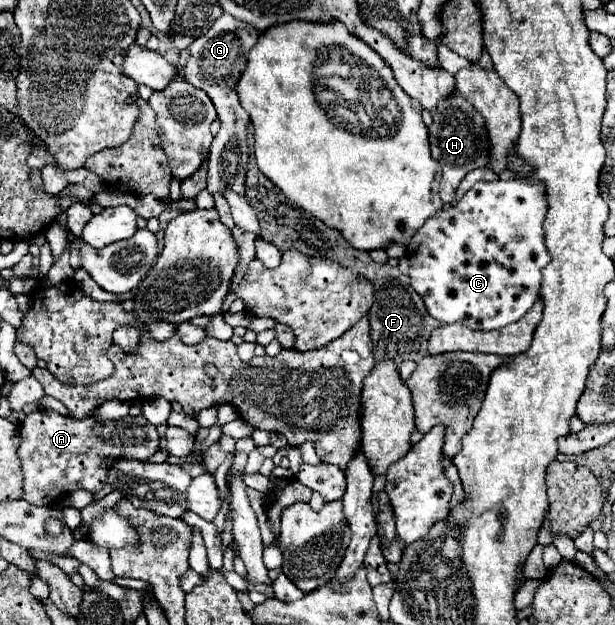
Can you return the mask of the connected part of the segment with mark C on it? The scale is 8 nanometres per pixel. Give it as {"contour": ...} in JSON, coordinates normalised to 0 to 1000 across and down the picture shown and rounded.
{"contour":[[[841,286],[772,293],[743,328],[711,338],[662,392],[665,443],[698,504],[717,517],[808,526],[847,510],[873,482],[880,430],[896,418],[883,389],[886,302]]]}

